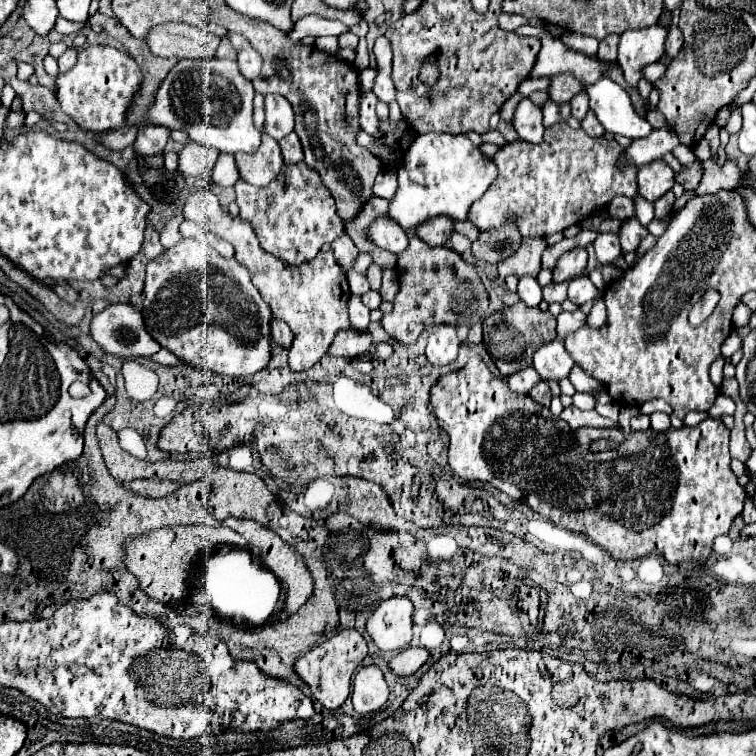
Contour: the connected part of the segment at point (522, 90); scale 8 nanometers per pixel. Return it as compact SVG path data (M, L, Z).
M547 77L545 79L525 79L519 87L517 87L517 93L521 95L521 97L529 97L533 91L537 91L537 89L543 89L543 91L547 91Z

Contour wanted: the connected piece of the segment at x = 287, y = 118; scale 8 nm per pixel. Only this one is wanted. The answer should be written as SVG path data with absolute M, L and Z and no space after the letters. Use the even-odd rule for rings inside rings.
M267 95L265 97L265 129L263 133L273 137L275 141L285 139L293 131L293 109L283 95Z

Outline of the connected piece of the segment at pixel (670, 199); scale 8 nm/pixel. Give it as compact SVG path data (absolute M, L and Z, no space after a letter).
M668 191L663 195L663 199L655 201L654 205L654 217L655 219L663 219L670 211L676 198L672 191Z

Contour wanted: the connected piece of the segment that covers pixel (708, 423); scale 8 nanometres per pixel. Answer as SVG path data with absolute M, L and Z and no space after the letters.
M473 357L469 359L469 363L453 373L441 375L437 379L437 383L431 387L431 407L433 413L437 417L437 425L439 431L449 439L449 449L447 449L447 465L451 469L451 473L465 481L465 483L485 483L491 485L493 489L497 489L499 493L509 495L515 501L523 501L525 505L529 505L535 513L539 513L541 517L553 521L559 527L583 533L591 543L595 543L597 547L601 547L603 551L607 551L611 557L615 559L633 559L633 557L643 557L643 555L661 555L665 557L665 561L669 565L679 565L683 561L693 561L697 565L703 565L711 551L713 551L713 539L719 535L727 535L729 527L733 523L733 519L737 515L741 515L743 509L743 501L745 501L745 491L743 487L737 483L737 477L733 475L729 463L731 463L731 455L729 455L729 429L723 425L721 419L705 419L699 427L689 429L689 427L681 427L681 429L669 429L665 433L655 433L655 431L633 431L625 437L625 441L613 451L603 451L603 453L581 453L575 441L575 435L571 433L571 429L567 427L567 423L563 423L559 417L553 417L549 413L547 407L537 405L535 401L531 401L527 395L515 395L513 391L507 389L507 383L503 383L503 379L493 377L491 371L487 369L487 365L479 359Z

